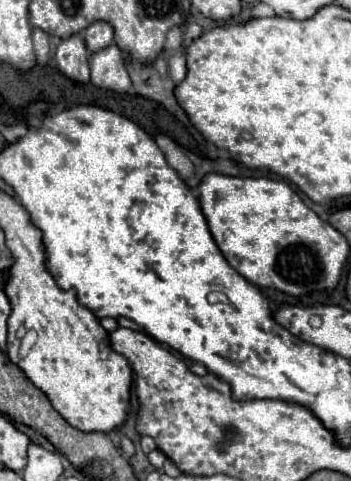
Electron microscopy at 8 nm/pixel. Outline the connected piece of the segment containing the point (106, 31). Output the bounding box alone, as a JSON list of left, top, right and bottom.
[81,22,113,52]

